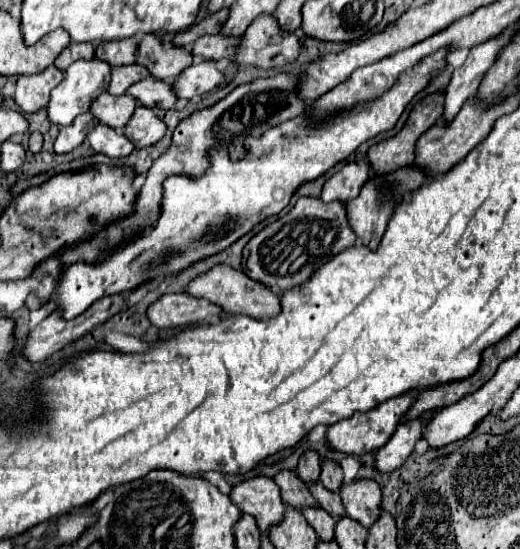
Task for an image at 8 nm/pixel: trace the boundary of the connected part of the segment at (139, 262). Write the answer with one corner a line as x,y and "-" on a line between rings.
438,50
424,58
414,70
404,72
396,86
378,100
372,100
360,112
338,114
322,126
314,126
304,112
302,116
268,130
264,138
248,138
248,156
240,162
232,162
226,152
212,152
212,166
198,180
170,176
164,182
164,204
154,228
144,230
132,242
112,250
98,264
78,262
64,270
64,278
60,278
54,288
58,292
62,316
72,320
102,296
118,294
150,280
162,280
166,274
180,272
192,262
228,248
266,216
278,214
304,180
322,176
336,162
346,160
362,142
394,128
414,94
428,84
436,70
444,68
446,54
446,50

